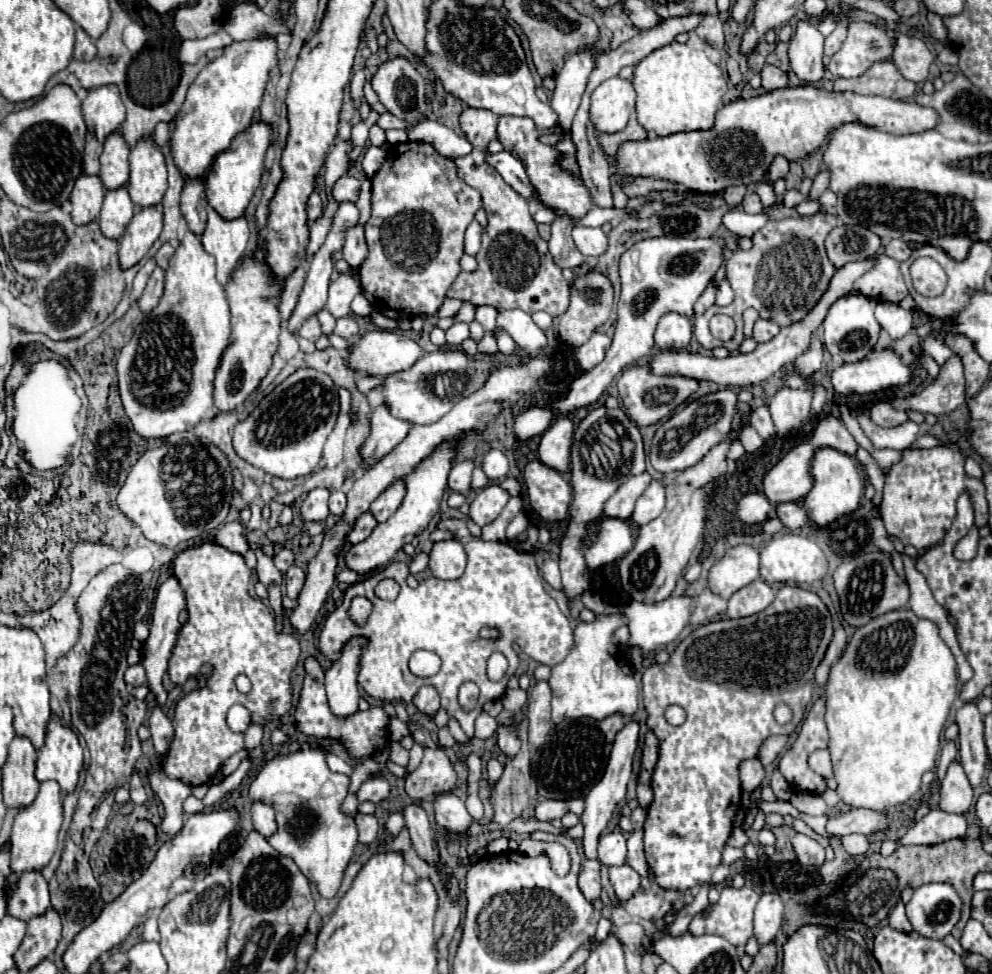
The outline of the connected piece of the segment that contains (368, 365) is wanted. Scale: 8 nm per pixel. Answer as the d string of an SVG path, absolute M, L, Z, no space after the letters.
M370 330L354 340L348 362L354 370L366 370L374 376L388 376L412 368L424 356L422 346L392 330Z

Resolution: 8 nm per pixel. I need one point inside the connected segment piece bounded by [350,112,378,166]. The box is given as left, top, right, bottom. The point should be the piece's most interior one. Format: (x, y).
(359, 133)

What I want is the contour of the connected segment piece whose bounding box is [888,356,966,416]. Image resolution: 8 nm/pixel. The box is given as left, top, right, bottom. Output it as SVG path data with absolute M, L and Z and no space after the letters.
M952 356L942 366L940 376L930 386L926 386L920 394L906 398L892 398L888 402L894 410L904 410L904 412L916 410L922 414L936 414L936 416L952 412L954 408L966 402L960 356Z

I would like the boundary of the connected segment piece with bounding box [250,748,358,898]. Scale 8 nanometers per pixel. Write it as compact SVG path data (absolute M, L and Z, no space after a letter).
M306 748L306 750L298 750L294 754L276 756L274 760L270 760L250 786L252 800L262 800L262 802L274 806L278 832L268 838L270 846L276 848L282 856L292 858L296 862L296 866L302 870L302 874L308 880L316 882L316 886L324 898L332 898L336 894L336 890L342 882L342 874L358 844L358 832L356 832L354 820L340 812L340 804L348 794L348 784L350 784L348 776L330 772L330 768L326 766L326 750Z

